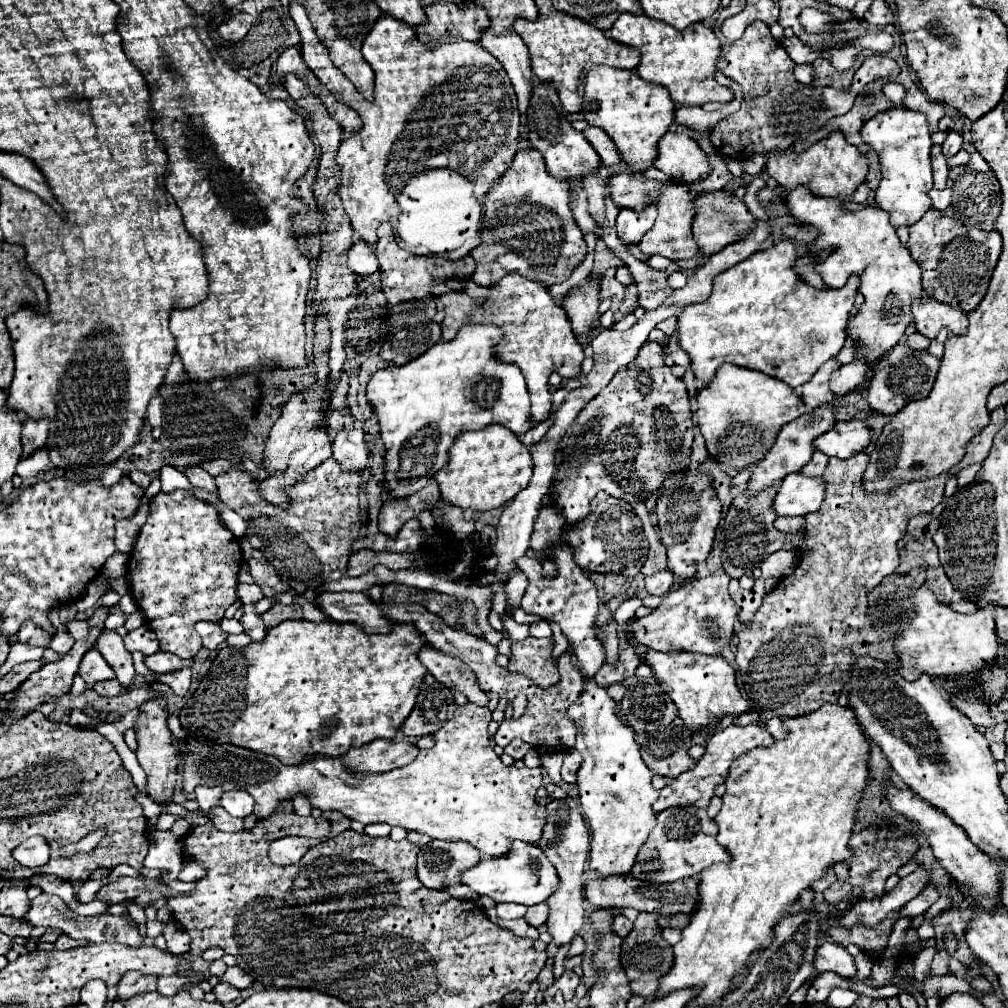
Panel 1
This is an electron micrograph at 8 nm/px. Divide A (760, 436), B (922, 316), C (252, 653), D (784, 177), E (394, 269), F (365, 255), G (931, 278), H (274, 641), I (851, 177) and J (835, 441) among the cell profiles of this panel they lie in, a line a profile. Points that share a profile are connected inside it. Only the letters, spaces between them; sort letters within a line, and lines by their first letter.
A
B
C H
D I
E
F
G
J

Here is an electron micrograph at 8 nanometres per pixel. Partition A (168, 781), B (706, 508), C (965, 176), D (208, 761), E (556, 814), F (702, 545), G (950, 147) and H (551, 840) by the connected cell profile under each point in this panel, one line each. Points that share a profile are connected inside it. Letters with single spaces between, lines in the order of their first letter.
A
B F
C
D
E H
G

